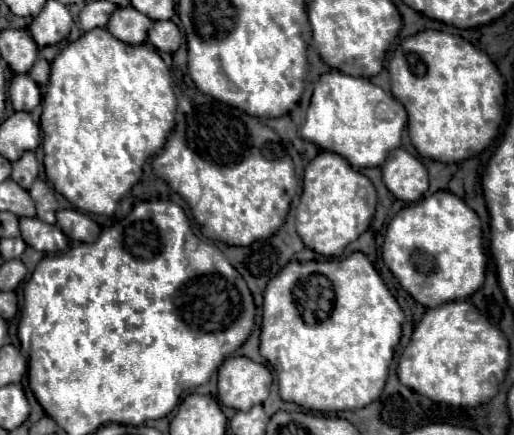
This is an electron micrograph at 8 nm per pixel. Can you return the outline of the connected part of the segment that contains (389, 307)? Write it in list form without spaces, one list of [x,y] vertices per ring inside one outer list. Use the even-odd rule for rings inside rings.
[[[361,251],[347,259],[289,261],[265,289],[261,355],[277,371],[281,399],[323,413],[361,409],[373,403],[383,391],[393,349],[401,339],[403,317],[399,303]]]

